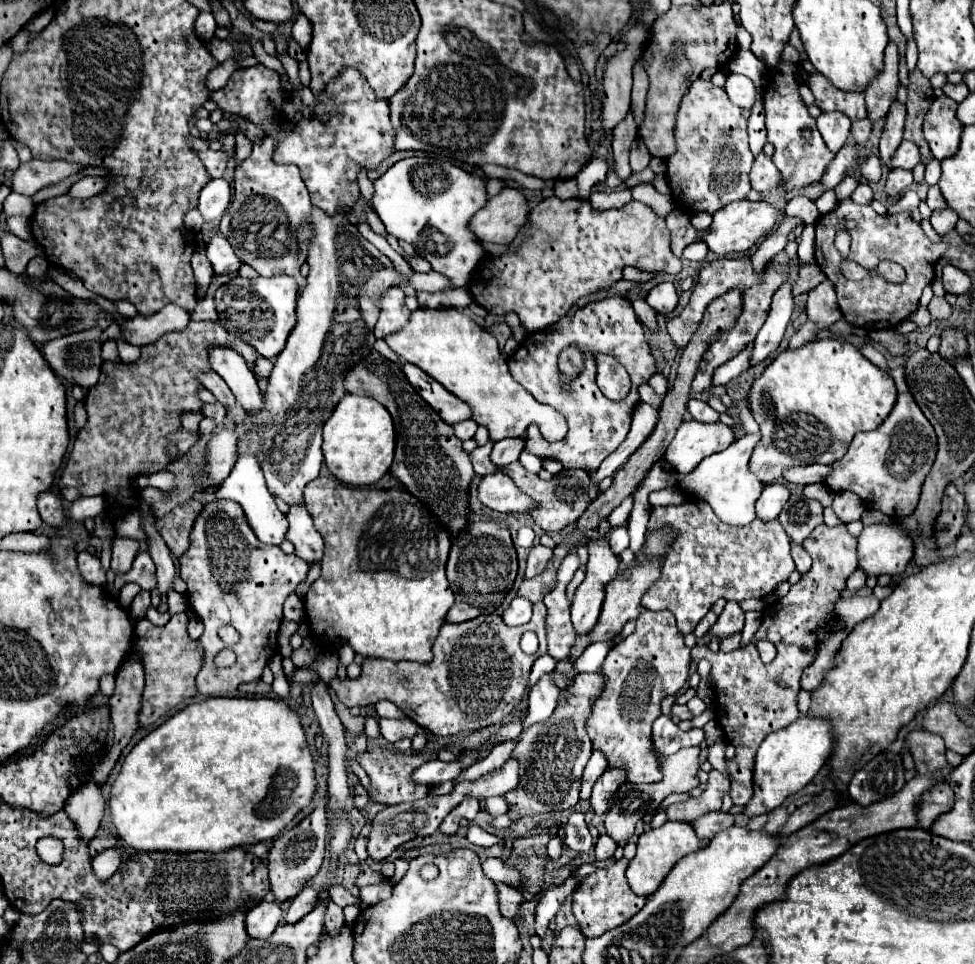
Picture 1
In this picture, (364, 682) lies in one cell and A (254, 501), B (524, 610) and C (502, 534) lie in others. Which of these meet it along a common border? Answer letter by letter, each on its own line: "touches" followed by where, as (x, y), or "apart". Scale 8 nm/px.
A: apart
B: touches (521, 624)
C: touches (470, 619)

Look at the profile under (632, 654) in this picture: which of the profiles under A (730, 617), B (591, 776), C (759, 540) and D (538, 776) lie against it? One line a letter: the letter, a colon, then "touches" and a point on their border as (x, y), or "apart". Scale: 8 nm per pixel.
A: apart
B: touches (602, 754)
C: touches (671, 613)
D: touches (591, 708)

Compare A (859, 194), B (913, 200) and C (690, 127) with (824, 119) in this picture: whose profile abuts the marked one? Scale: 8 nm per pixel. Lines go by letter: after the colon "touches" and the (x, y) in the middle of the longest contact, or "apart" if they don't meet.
A: apart
B: apart
C: apart

